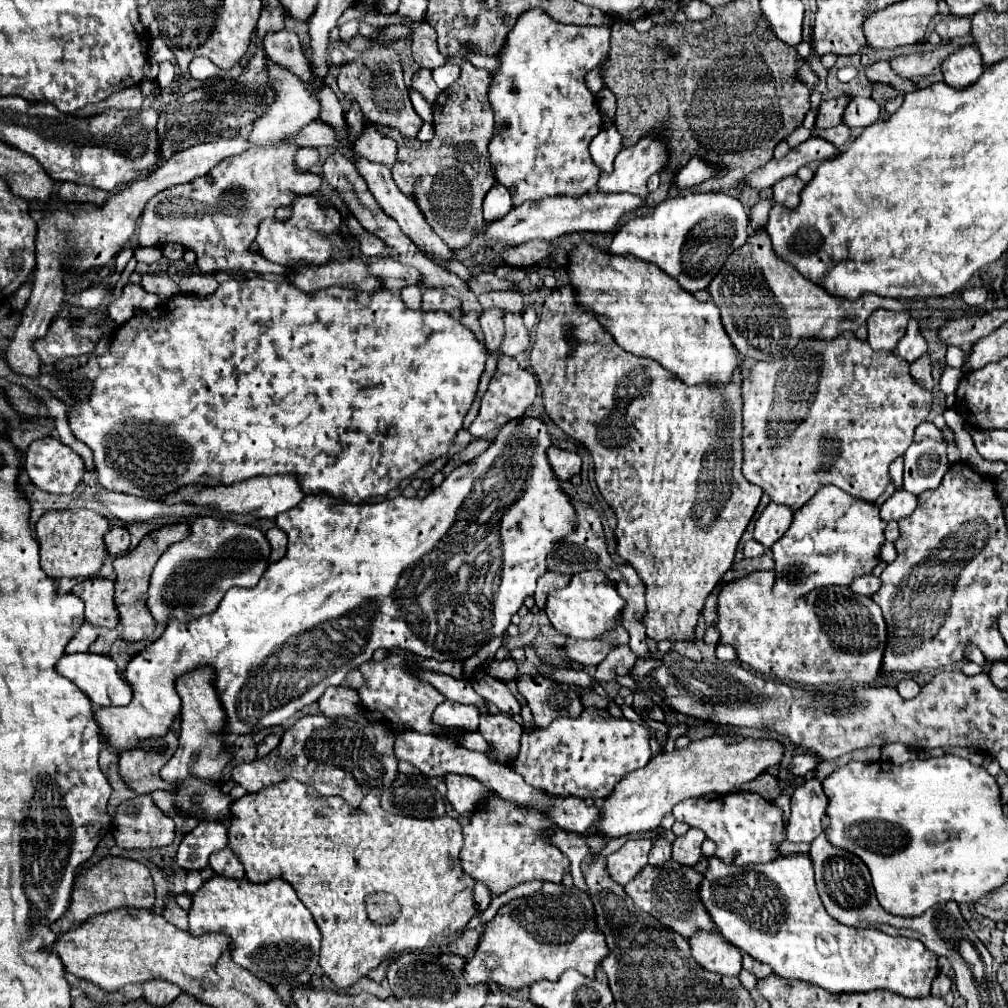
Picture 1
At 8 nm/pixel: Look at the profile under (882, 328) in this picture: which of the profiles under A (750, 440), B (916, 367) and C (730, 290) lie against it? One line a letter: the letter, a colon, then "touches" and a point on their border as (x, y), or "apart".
A: touches (879, 350)
B: apart
C: touches (874, 311)

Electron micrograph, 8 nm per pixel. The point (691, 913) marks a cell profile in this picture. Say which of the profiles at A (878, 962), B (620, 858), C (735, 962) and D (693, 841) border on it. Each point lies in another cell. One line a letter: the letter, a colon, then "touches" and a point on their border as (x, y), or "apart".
A: touches (702, 903)
B: touches (635, 876)
C: touches (701, 929)
D: touches (684, 864)

